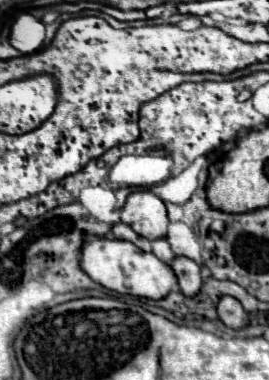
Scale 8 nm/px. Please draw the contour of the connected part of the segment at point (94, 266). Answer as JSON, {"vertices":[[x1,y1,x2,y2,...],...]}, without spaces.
{"vertices":[[84,236,82,246,82,270,104,288,128,294,136,298,150,298,150,300,162,300,170,288,176,284,176,276,168,264,158,260,154,254,146,254,140,248,136,248,132,242,118,240,118,238,106,238,106,236]]}

